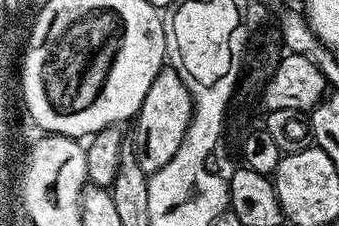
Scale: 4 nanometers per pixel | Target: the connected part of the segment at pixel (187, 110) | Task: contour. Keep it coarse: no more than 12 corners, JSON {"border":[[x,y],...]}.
{"border":[[178,69],[160,70],[133,122],[147,175],[173,160],[191,123]]}

